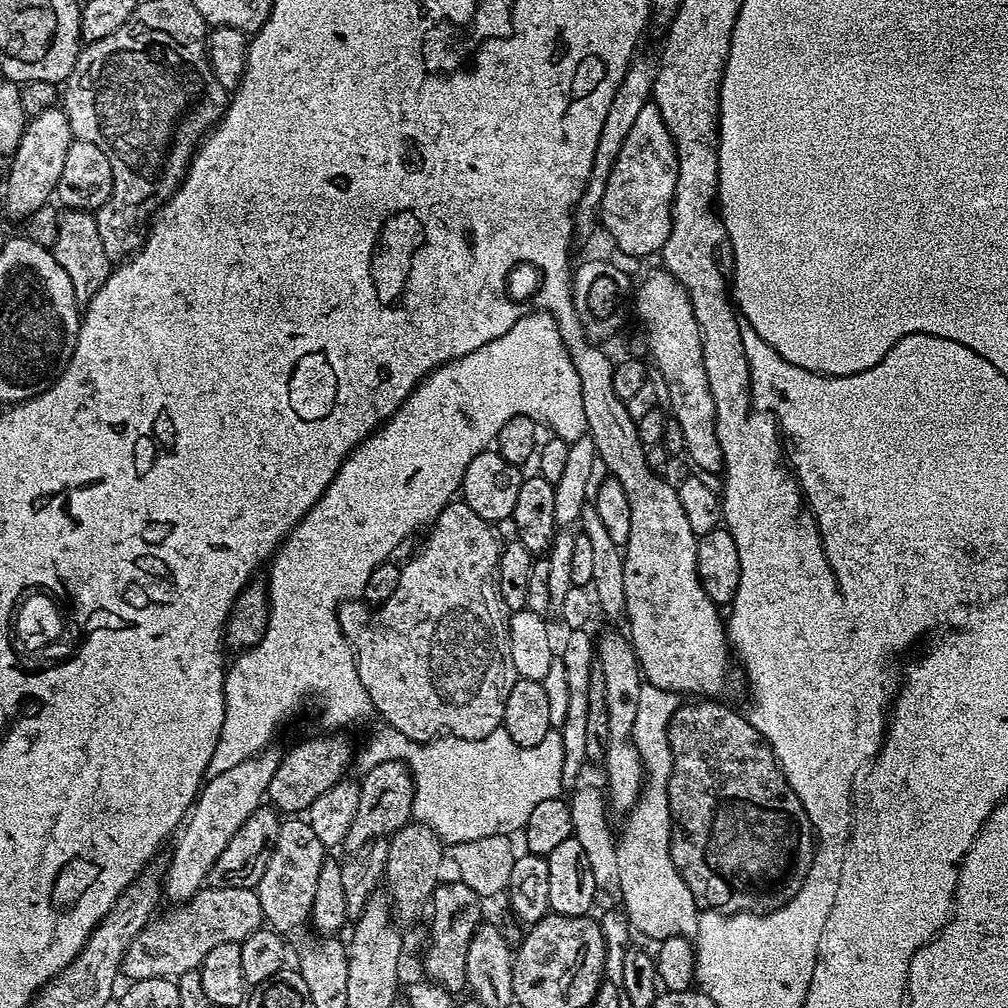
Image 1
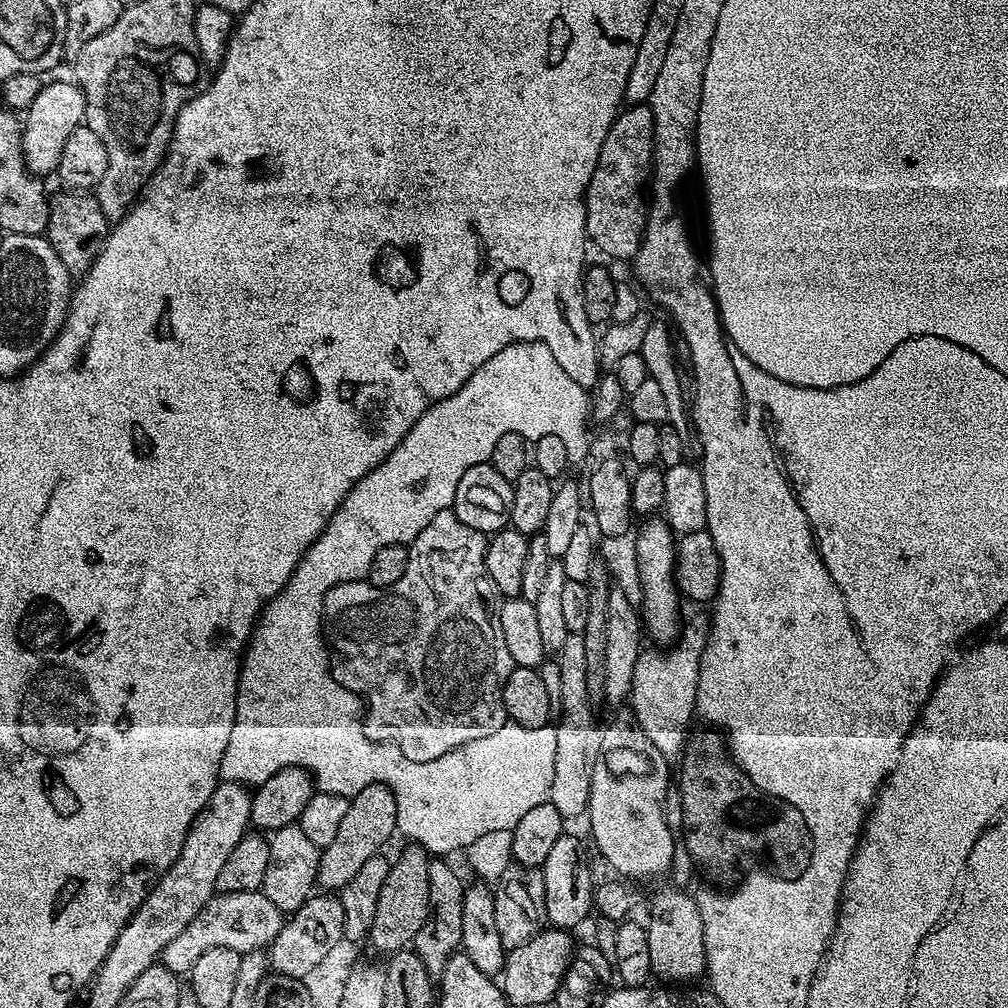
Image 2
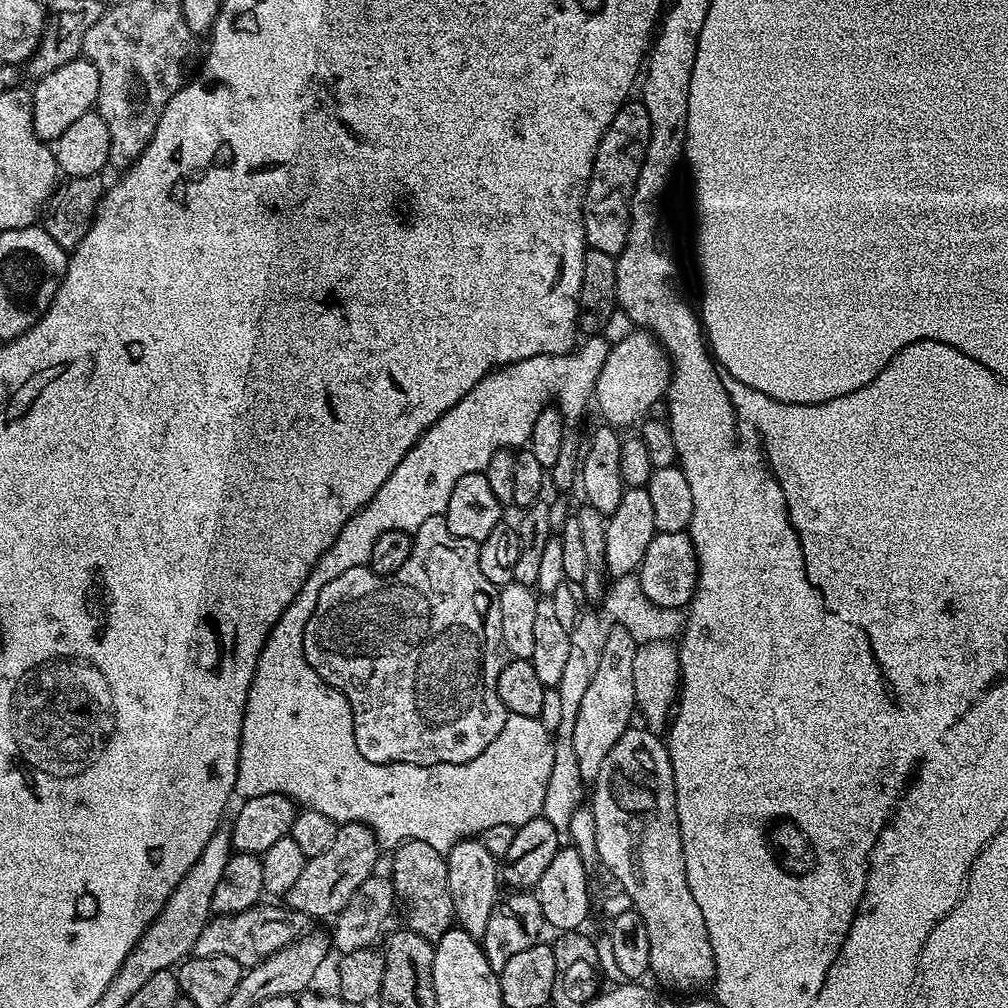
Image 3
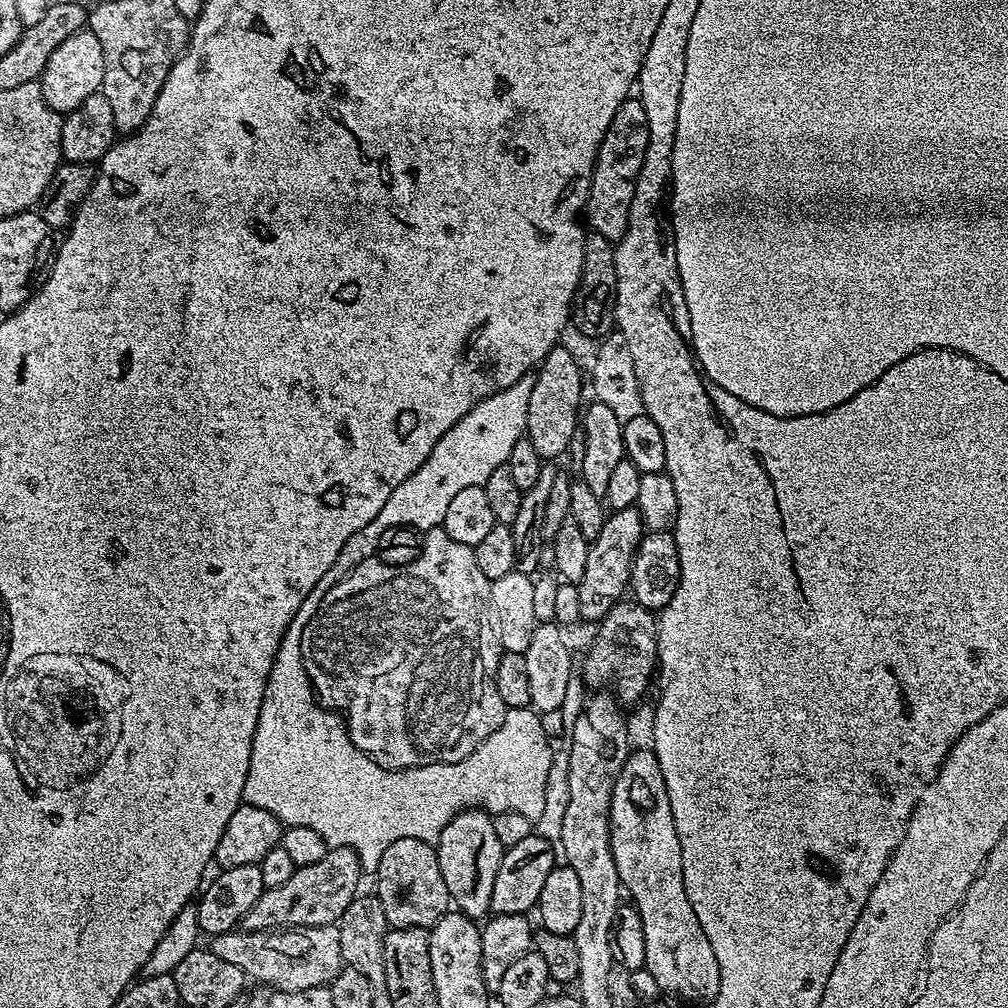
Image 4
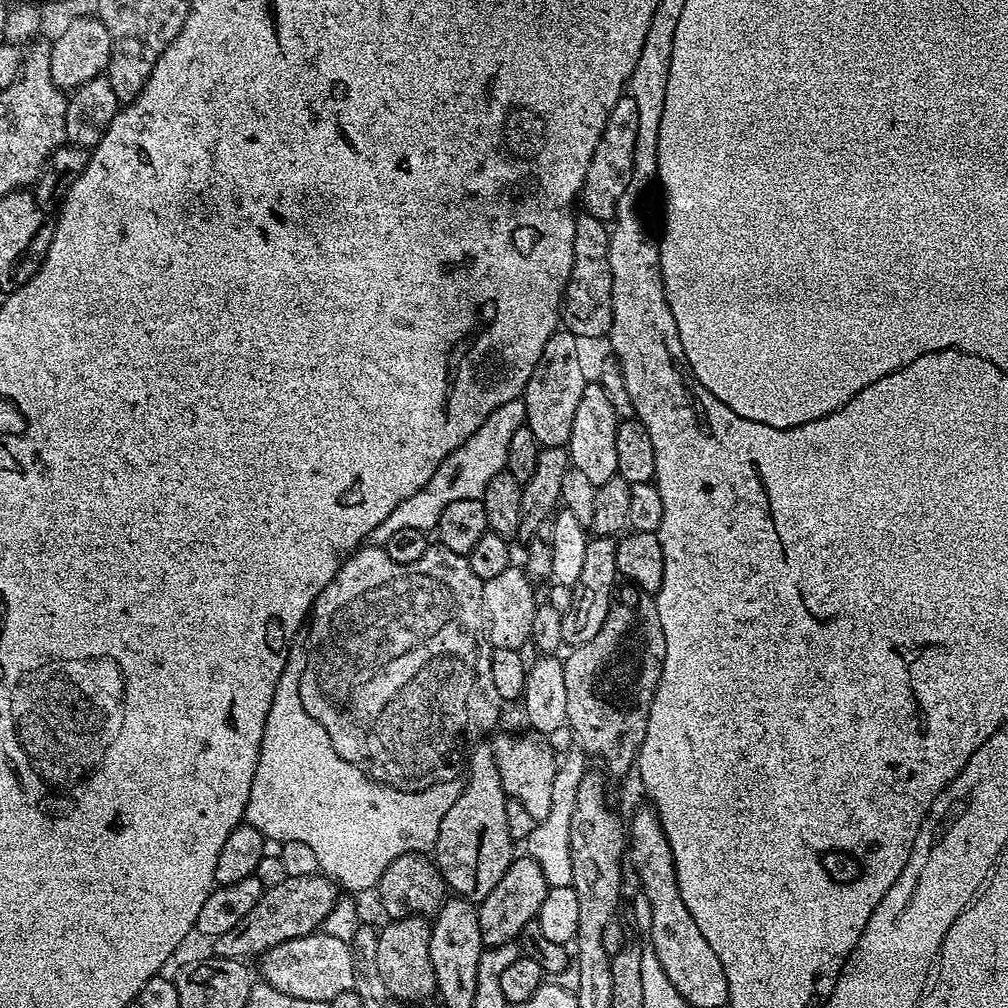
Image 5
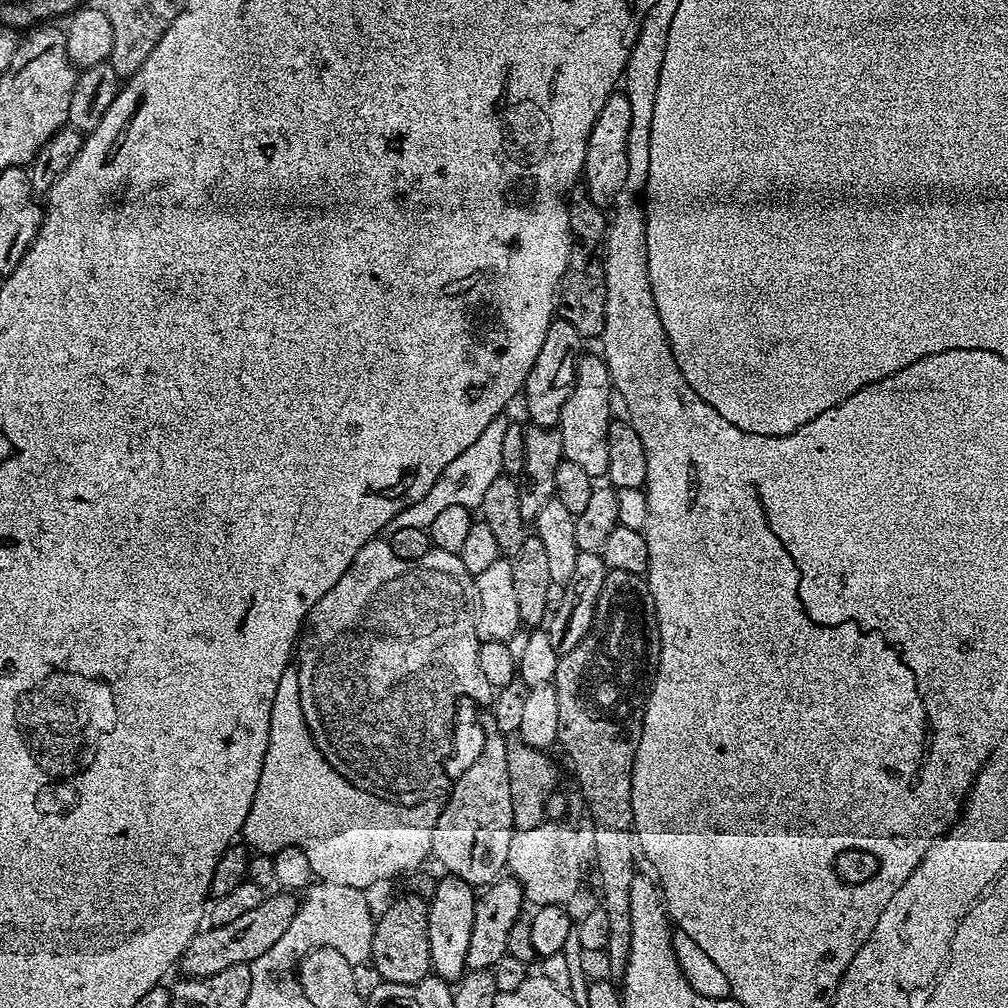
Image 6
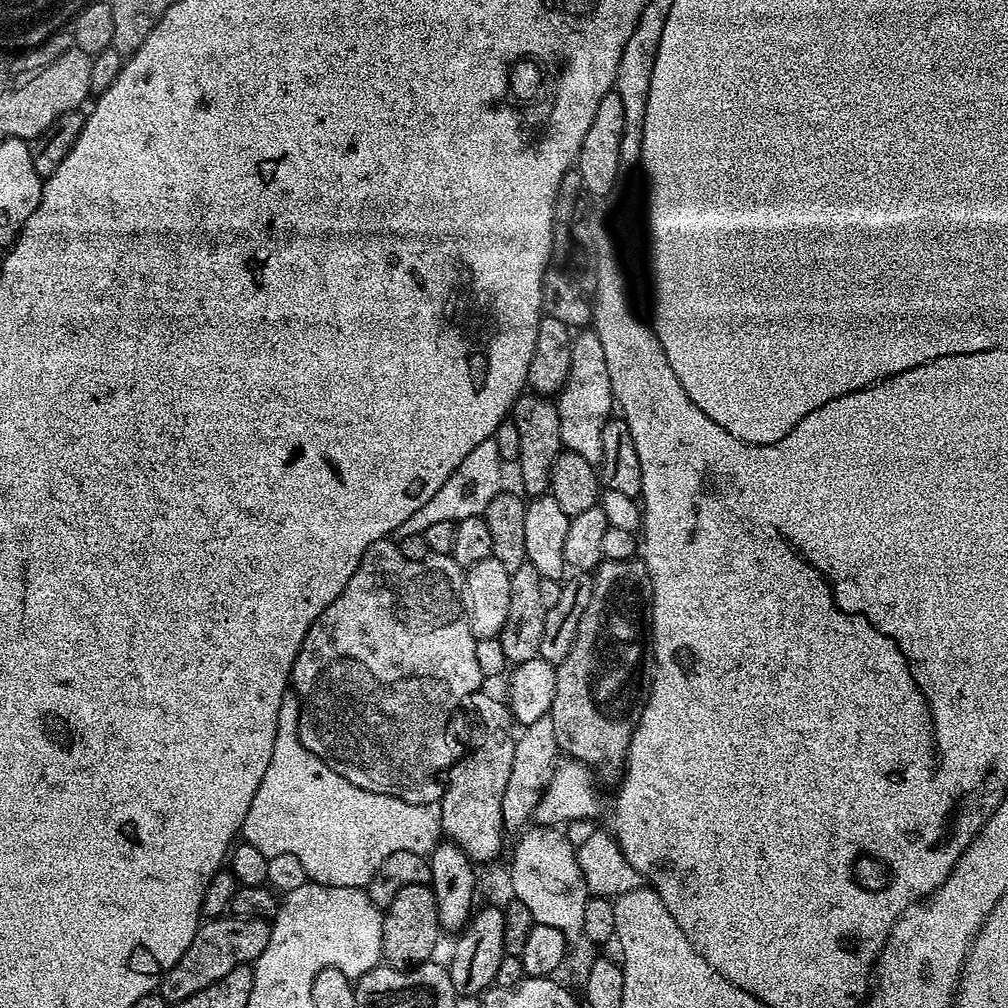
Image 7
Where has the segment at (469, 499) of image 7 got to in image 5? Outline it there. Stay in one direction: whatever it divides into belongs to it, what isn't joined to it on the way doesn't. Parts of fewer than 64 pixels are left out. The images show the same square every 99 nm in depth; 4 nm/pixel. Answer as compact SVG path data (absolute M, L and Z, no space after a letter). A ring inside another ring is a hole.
M517 398L498 406L488 415L486 422L482 422L482 426L478 426L478 430L474 430L474 434L470 434L470 438L466 438L462 446L455 448L442 462L442 466L438 466L438 470L434 470L434 478L430 478L425 488L418 490L418 494L410 494L406 502L398 502L398 506L390 510L390 515L384 521L378 522L378 526L374 526L371 543L382 546L397 530L413 528L428 532L435 529L438 518L442 518L442 510L446 510L450 502L458 502L462 498L481 499L486 486L490 486L490 478L505 471L504 463L506 450L510 447L510 437L514 435L514 430L525 427L525 424L523 399Z

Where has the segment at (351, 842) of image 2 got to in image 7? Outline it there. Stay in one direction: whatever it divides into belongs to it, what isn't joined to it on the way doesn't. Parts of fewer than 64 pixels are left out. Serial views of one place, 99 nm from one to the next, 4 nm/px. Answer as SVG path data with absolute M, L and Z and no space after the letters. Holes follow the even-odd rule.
M225 914L219 918L208 918L200 925L194 934L194 942L186 946L186 954L168 973L160 979L159 994L169 1005L175 1004L182 998L190 998L190 994L198 994L210 982L218 982L225 974L230 974L234 966L252 964L266 950L266 942L270 942L272 925L268 920L243 920L240 916Z

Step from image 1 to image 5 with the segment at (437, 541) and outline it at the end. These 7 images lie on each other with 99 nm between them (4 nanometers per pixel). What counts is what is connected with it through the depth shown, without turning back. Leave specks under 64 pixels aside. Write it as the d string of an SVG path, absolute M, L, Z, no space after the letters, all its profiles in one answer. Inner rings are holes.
M361 546L344 561L326 590L322 590L322 594L318 594L318 598L312 603L311 613L306 621L306 670L300 679L300 693L302 706L306 706L306 714L310 714L310 718L314 718L314 722L318 722L318 726L322 726L326 734L330 734L334 750L346 762L390 788L403 792L419 792L443 773L440 771L443 770L448 755L455 750L456 739L463 732L488 732L499 722L502 701L491 678L493 646L486 635L483 589L484 581L478 578L478 574L474 574L474 570L470 570L467 556L454 554L454 550L443 546L430 546L426 554L418 558L418 562L409 564L394 562L380 546Z

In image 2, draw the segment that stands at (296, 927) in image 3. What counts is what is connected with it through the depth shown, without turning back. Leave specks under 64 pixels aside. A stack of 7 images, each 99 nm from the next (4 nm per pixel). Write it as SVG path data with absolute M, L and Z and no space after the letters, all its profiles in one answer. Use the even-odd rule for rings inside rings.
M261 891L221 892L213 896L194 922L190 922L190 926L186 926L186 930L182 930L174 942L170 942L170 946L166 946L162 963L171 972L187 974L192 971L194 962L198 962L206 950L214 950L214 946L226 946L241 954L267 949L282 930L285 919L285 913L280 912L278 906L274 906Z

